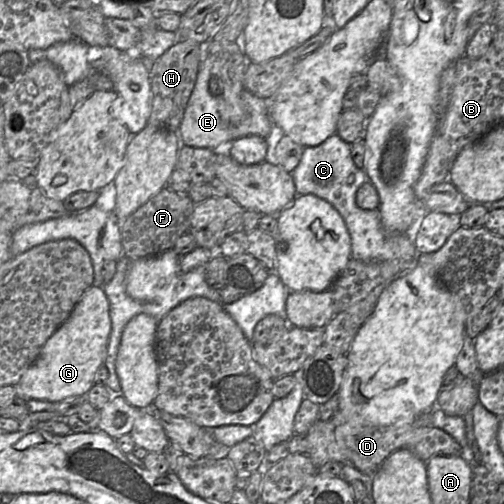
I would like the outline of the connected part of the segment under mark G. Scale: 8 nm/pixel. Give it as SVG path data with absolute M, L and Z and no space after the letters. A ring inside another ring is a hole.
M92 285L75 305L70 316L43 345L37 359L14 386L16 397L61 402L68 397L86 397L94 385L96 371L105 365L111 332L109 300L103 287Z

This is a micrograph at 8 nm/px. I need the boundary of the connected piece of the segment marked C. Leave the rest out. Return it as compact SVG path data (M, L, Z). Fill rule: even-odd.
M333 134L329 138L327 138L323 143L321 143L318 146L313 146L313 147L305 147L303 150L302 157L300 159L299 164L297 167L291 172L291 176L293 178L295 188L297 195L306 195L306 194L312 194L315 195L328 203L330 203L341 215L343 218L345 225L348 229L350 238L351 238L351 258L360 260L360 261L377 261L377 262L385 262L385 263L398 263L399 265L399 272L407 273L409 270L412 270L416 265L417 265L417 256L419 255L416 248L415 248L415 228L413 230L408 230L406 232L389 232L386 230L382 224L380 213L378 209L373 209L373 210L364 210L361 209L357 206L356 204L356 192L359 189L359 187L365 183L366 181L369 181L367 178L367 175L365 174L365 171L363 169L359 169L356 167L354 164L352 157L351 157L351 152L350 152L350 144L345 143L337 134Z

